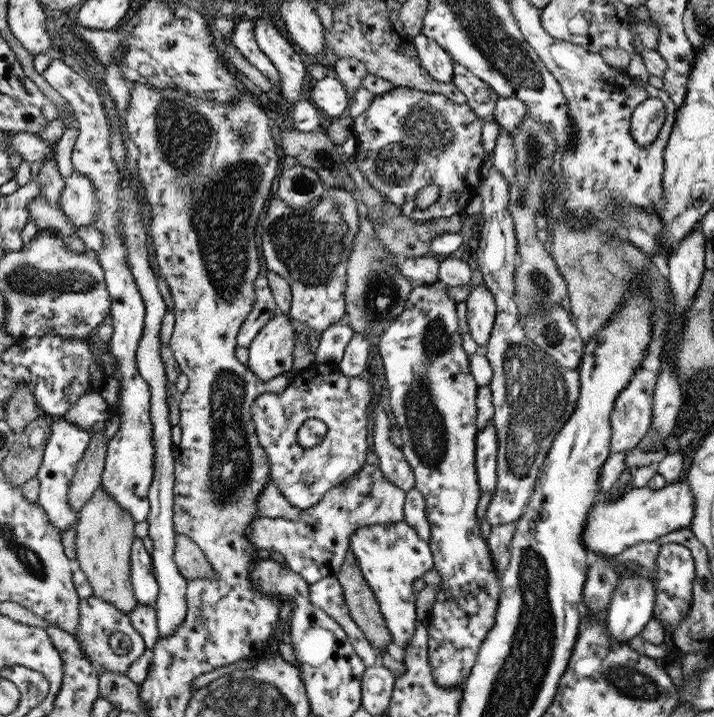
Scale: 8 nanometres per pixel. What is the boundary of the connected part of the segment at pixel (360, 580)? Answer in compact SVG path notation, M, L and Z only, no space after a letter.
M352 549L347 550L345 561L336 577L342 585L352 620L376 650L385 649L392 642L391 634L372 592L372 586L363 575Z

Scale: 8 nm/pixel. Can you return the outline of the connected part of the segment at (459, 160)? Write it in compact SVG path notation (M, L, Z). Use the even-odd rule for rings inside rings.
M394 87L376 95L370 106L353 119L352 130L357 140L355 166L388 202L400 208L408 218L423 222L461 214L478 193L481 183L479 168L488 155L482 142L482 131L487 121L476 116L468 103L458 104L442 94L422 92L416 88ZM429 184L435 184L440 189L438 200L432 206L421 209L416 206L415 198L418 191Z

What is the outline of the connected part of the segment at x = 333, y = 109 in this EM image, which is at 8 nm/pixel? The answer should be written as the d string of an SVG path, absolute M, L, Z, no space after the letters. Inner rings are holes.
M324 77L312 82L310 100L320 113L337 118L346 114L350 104L344 85L335 77Z

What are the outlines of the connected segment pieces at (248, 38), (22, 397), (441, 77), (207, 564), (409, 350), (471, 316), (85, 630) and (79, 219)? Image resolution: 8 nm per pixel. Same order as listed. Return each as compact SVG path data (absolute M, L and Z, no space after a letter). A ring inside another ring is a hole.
M241 20L234 25L231 43L241 52L244 59L256 66L270 80L272 85L279 82L281 78L277 68L258 47L255 39L254 21Z
M26 383L18 385L17 392L11 396L5 412L4 419L12 426L14 432L19 435L29 422L40 418L42 415L34 395L30 392Z
M420 33L412 38L410 45L414 48L421 65L434 80L441 83L452 82L454 62L434 40Z
M183 534L176 536L174 558L187 581L215 578L213 564L207 559L202 549Z
M438 280L431 284L415 285L414 290L410 293L410 297L408 297L408 301L404 303L402 315L398 316L398 318L394 320L394 323L390 324L384 331L384 334L380 336L378 350L380 358L382 358L382 364L384 364L386 382L388 383L388 390L390 391L390 408L392 408L393 414L396 416L396 424L402 431L403 455L413 468L415 487L423 494L425 500L426 517L428 517L428 523L430 523L430 538L428 543L431 553L433 554L433 568L441 575L441 581L436 587L437 597L435 598L432 612L430 612L430 622L427 624L429 636L427 642L427 658L429 659L429 666L432 671L434 682L438 686L441 686L442 688L464 689L465 680L471 673L472 667L475 665L478 649L484 642L490 629L494 626L499 596L501 595L501 579L495 569L495 562L491 555L487 539L481 535L481 528L479 527L479 524L476 524L477 504L479 503L482 493L478 484L475 461L476 435L478 429L476 399L479 387L471 374L468 354L463 349L463 344L460 340L459 323L456 312L456 304L459 297L454 295L450 298L450 295L448 296L448 291L450 291L450 289L448 290L447 285L442 284L442 282Z
M485 285L466 289L462 300L467 306L467 323L472 338L487 346L496 318L496 299Z
M94 595L90 596L90 598L81 598L78 602L78 611L80 612L80 622L78 622L77 633L73 634L73 637L78 641L80 649L89 660L91 676L97 680L103 671L126 675L128 667L143 655L146 647L141 633L133 627L130 616L120 612L114 605ZM114 632L122 632L122 634L126 634L131 639L132 648L127 654L117 656L110 650L109 638Z
M74 171L65 180L59 206L69 216L70 222L79 226L93 225L97 219L97 212L101 204L97 201L95 188L89 176L85 173Z

